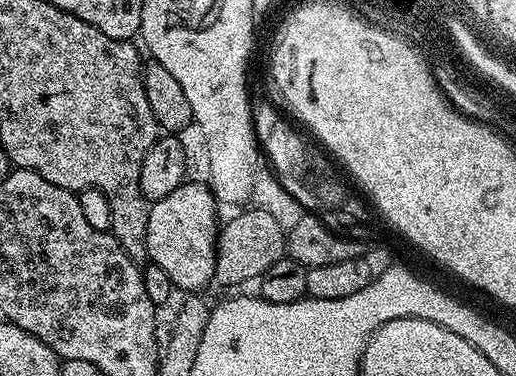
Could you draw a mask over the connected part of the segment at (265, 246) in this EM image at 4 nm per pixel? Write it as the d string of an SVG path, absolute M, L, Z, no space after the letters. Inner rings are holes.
M246 207L230 222L223 224L218 231L216 247L216 267L214 281L222 285L242 285L245 281L257 282L272 267L272 263L283 260L287 256L286 235L279 223L255 207ZM243 212L243 213L240 213Z

